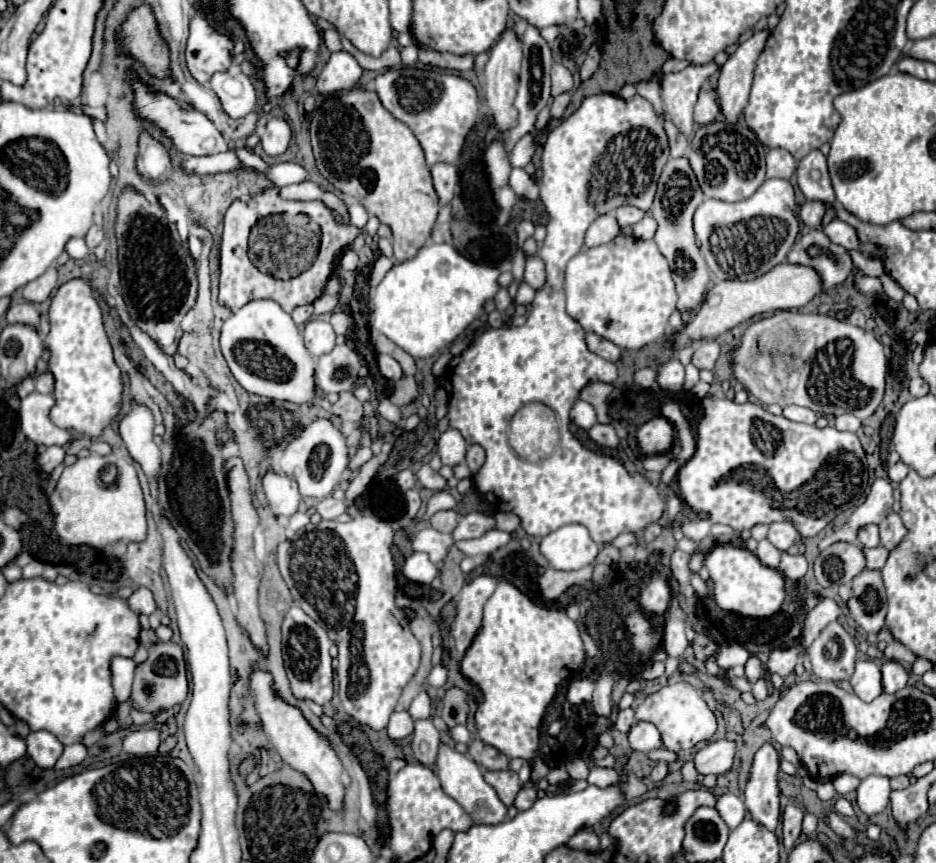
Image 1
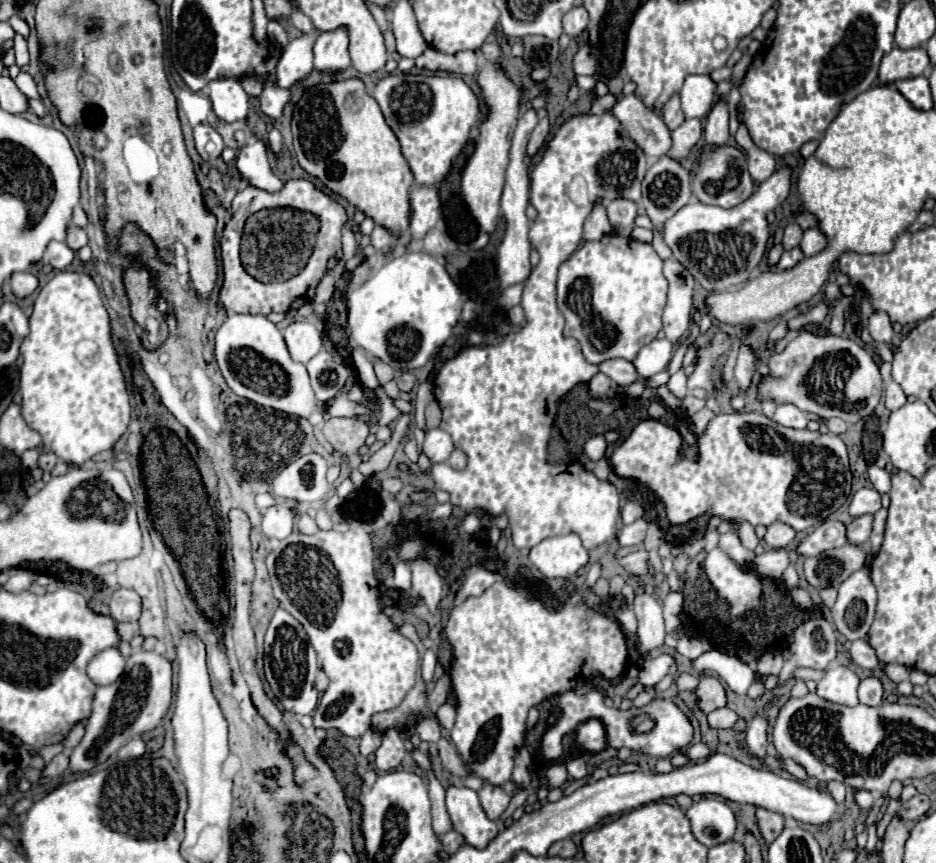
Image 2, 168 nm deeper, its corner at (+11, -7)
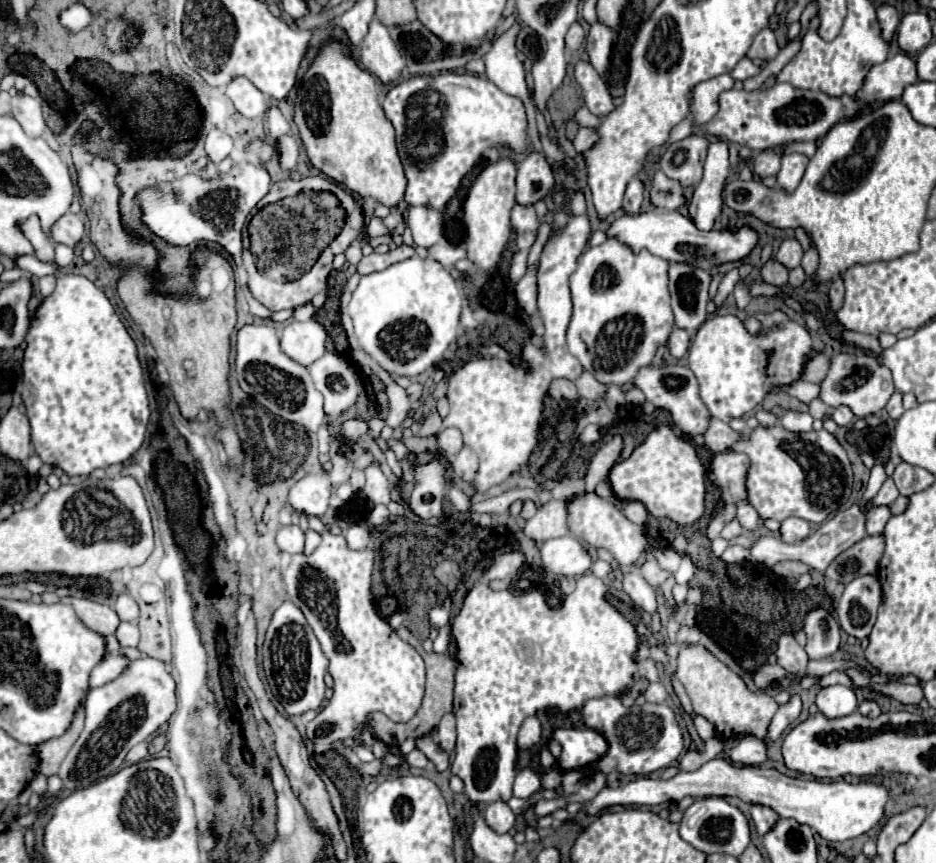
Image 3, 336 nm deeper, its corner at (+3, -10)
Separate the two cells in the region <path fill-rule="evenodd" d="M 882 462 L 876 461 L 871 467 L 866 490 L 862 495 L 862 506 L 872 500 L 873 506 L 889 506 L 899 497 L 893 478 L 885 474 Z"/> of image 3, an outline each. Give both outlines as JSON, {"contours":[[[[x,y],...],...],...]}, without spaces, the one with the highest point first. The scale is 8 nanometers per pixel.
{"contours":[[[[876,461],[875,465],[871,467],[870,477],[868,478],[868,484],[866,485],[866,490],[862,495],[862,506],[866,506],[868,501],[875,498],[881,486],[883,486],[883,482],[886,481],[887,475],[885,474],[885,470],[883,468],[884,464],[882,462]]],[[[888,476],[875,498],[872,499],[872,503],[873,506],[889,506],[895,502],[897,497],[899,497],[897,486],[893,482],[893,478]]]]}

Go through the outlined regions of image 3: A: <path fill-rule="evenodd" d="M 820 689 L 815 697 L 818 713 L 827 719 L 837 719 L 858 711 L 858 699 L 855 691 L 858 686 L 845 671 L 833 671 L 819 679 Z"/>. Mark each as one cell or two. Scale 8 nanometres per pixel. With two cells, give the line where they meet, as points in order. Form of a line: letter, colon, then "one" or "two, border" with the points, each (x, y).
A: two, border (823, 686), (844, 684), (855, 690)

